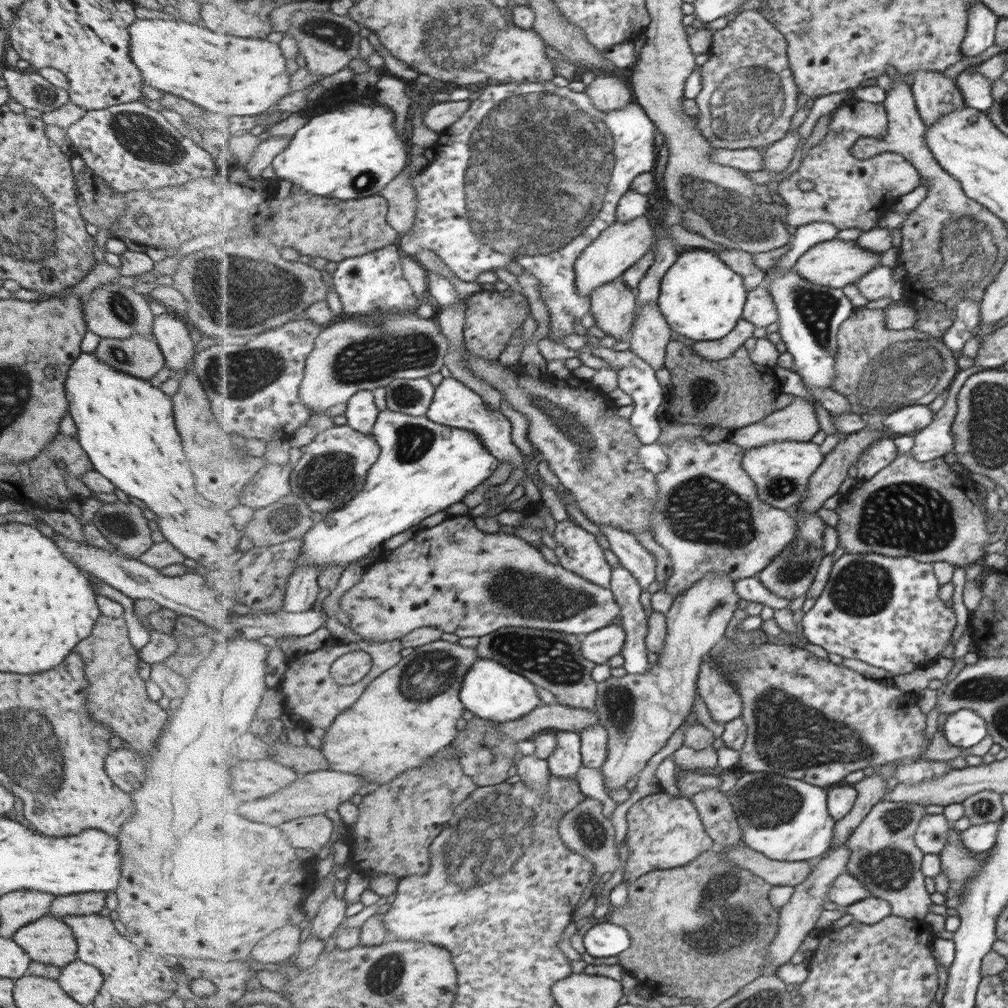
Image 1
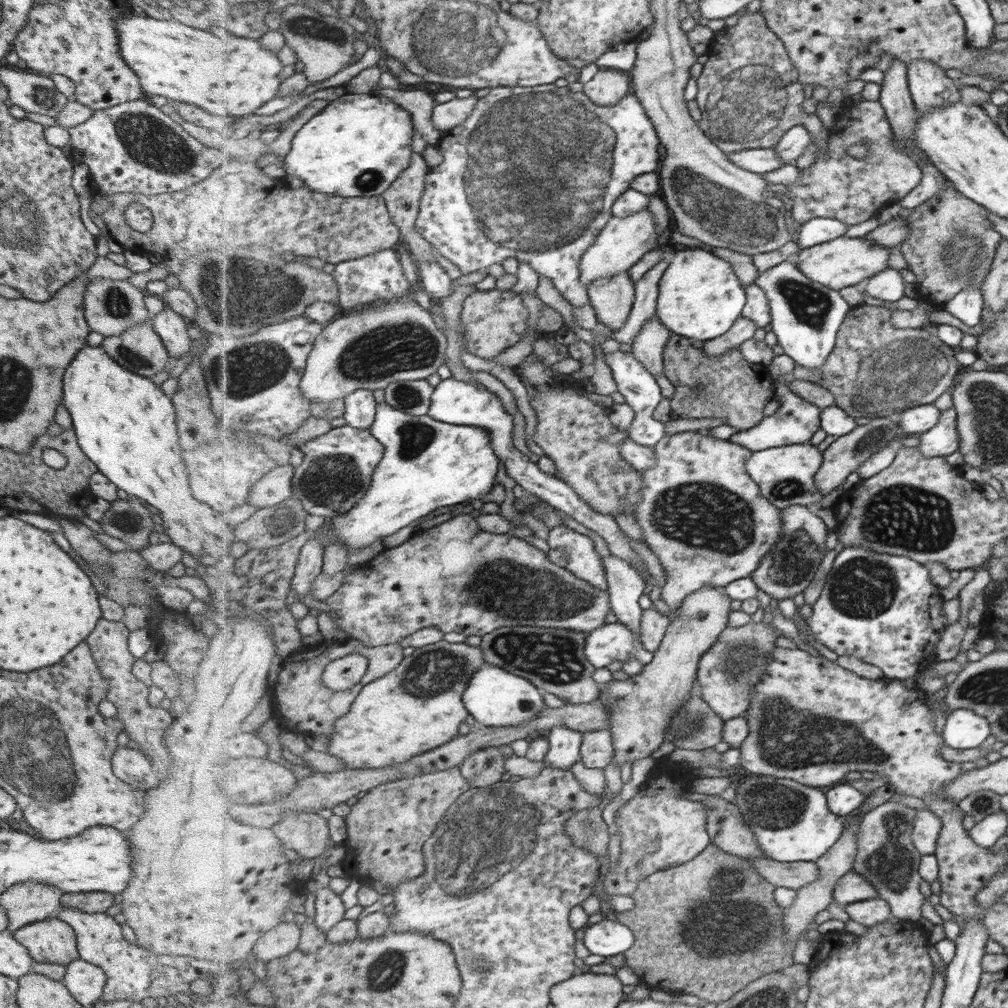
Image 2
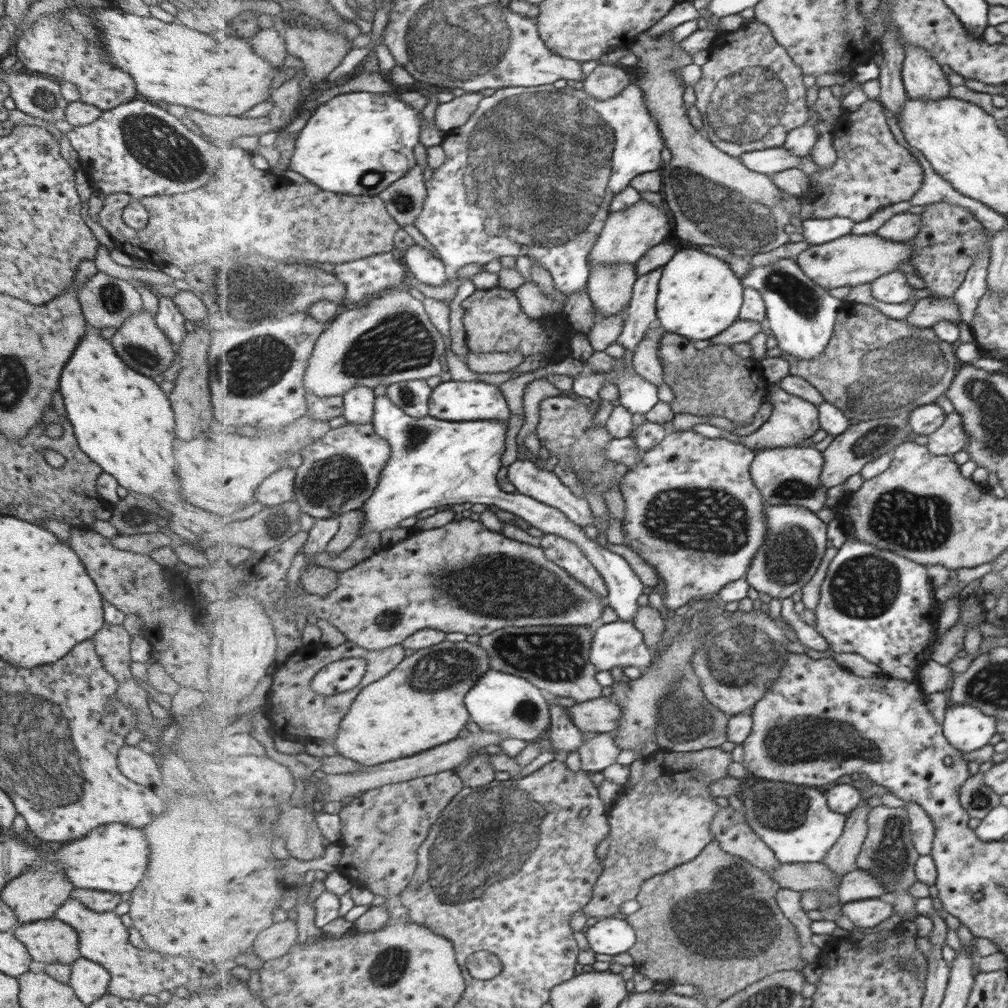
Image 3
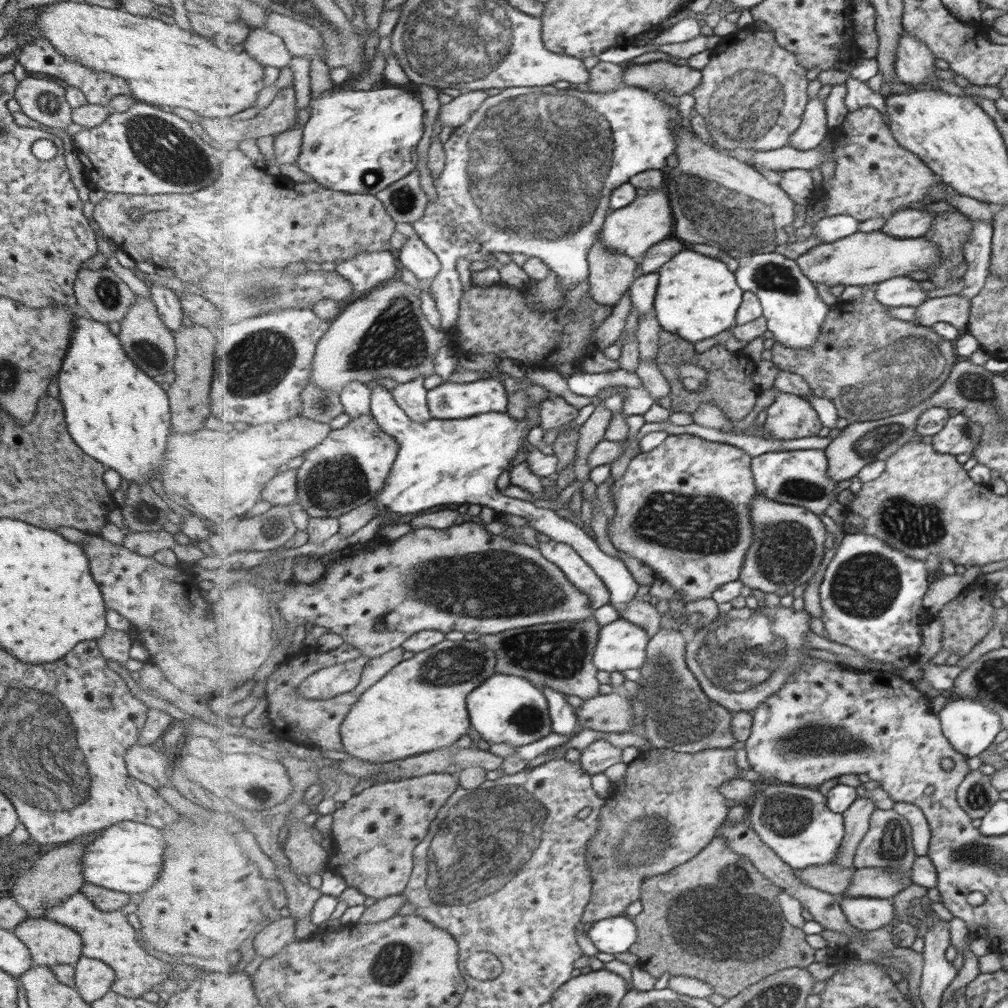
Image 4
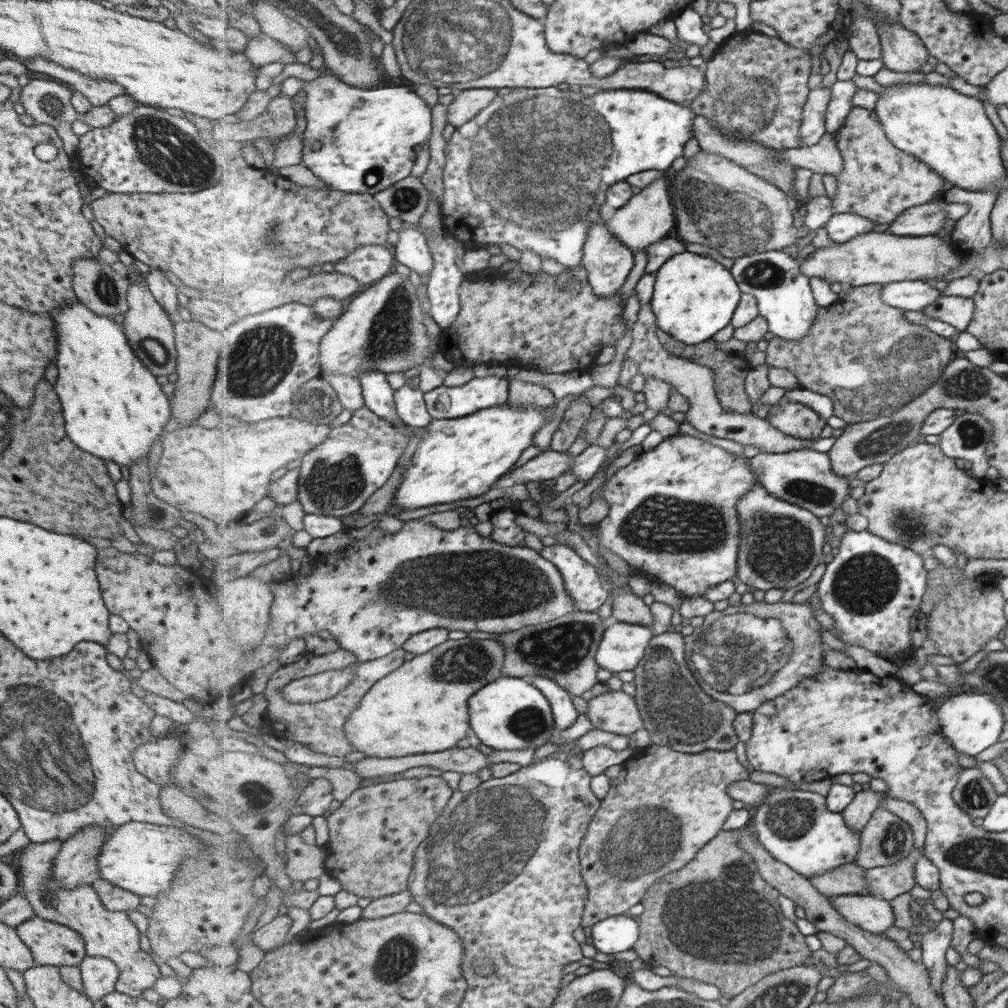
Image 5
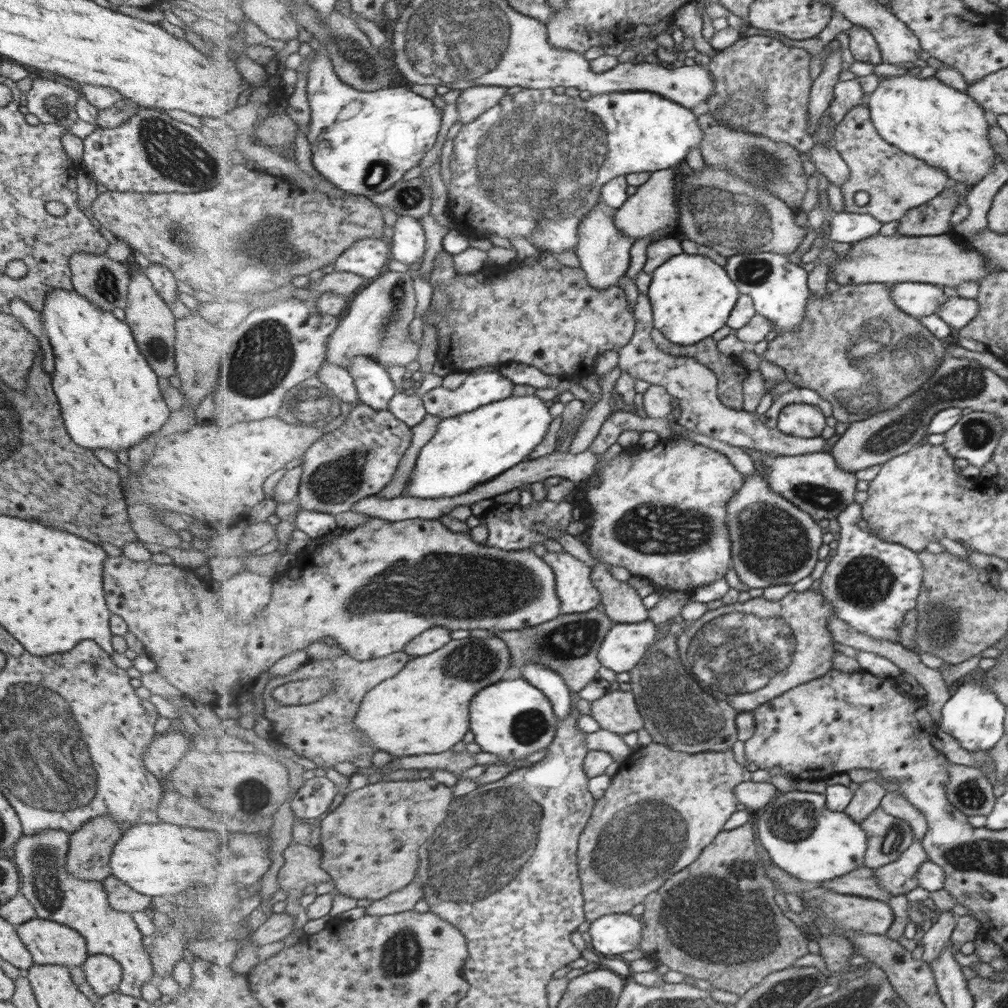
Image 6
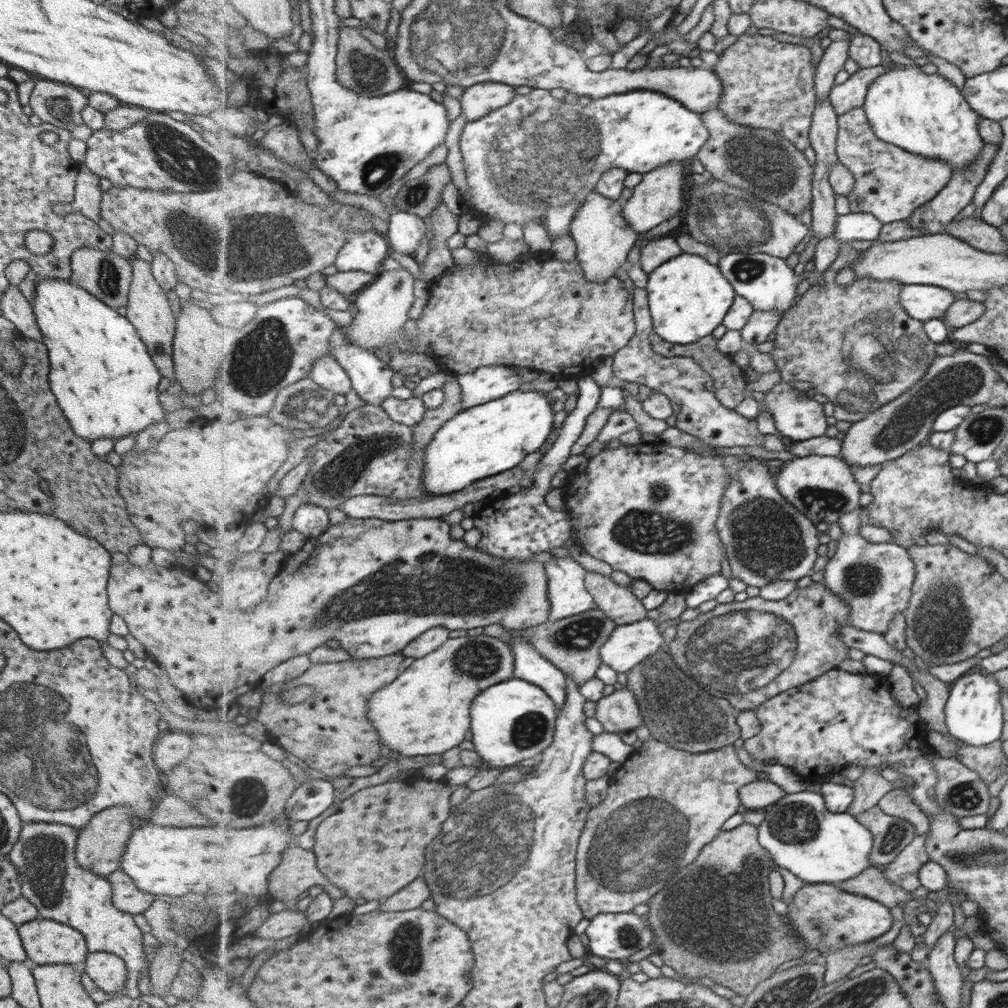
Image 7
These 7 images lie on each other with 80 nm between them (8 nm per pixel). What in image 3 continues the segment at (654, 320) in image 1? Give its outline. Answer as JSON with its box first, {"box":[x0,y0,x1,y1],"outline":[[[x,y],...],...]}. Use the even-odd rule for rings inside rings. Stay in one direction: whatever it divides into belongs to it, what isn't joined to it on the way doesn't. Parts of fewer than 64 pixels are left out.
{"box":[633,326,666,386],"outline":[[[655,326],[649,329],[644,339],[639,343],[637,350],[633,354],[633,365],[635,371],[641,377],[647,379],[653,385],[661,386],[666,380],[664,365],[659,357],[660,340],[665,334],[662,327]]]}

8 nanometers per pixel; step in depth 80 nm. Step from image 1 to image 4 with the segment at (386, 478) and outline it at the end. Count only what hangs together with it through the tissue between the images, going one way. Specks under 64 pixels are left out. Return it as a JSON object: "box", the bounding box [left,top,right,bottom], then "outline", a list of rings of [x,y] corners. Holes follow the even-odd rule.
{"box":[367,382,639,611],"outline":[[[377,382],[367,384],[371,388],[371,411],[372,415],[378,420],[379,426],[383,432],[387,432],[399,442],[399,454],[394,462],[394,468],[390,477],[387,479],[386,485],[379,492],[377,497],[377,508],[379,508],[379,517],[385,516],[387,512],[399,514],[400,516],[415,516],[417,512],[423,510],[434,511],[441,506],[458,505],[464,508],[466,505],[475,504],[479,506],[487,506],[493,508],[499,514],[515,515],[529,520],[530,525],[537,531],[546,534],[557,542],[567,543],[573,546],[580,555],[595,569],[595,572],[606,583],[611,593],[610,603],[619,611],[628,609],[629,602],[635,600],[639,585],[637,580],[633,578],[633,574],[627,570],[627,566],[619,558],[613,555],[609,556],[599,548],[599,544],[594,538],[583,532],[583,528],[579,528],[577,524],[573,524],[569,520],[561,518],[555,510],[547,510],[547,508],[537,508],[535,504],[517,500],[517,498],[509,498],[509,496],[501,495],[497,490],[497,480],[499,476],[509,468],[511,462],[517,458],[517,452],[521,450],[523,438],[527,437],[529,430],[529,420],[525,418],[515,420],[509,414],[481,414],[477,417],[462,418],[452,420],[443,420],[432,418],[424,422],[415,422],[398,406],[394,400],[390,390],[385,390],[381,384]]]}

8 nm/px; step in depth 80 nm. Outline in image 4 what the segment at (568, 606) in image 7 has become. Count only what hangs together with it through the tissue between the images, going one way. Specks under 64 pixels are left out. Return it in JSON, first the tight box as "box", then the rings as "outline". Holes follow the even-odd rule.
{"box":[538,539,611,610],"outline":[[[550,539],[540,543],[538,547],[548,559],[551,559],[551,562],[563,569],[566,577],[579,590],[588,594],[595,610],[610,602],[611,593],[606,583],[573,546]]]}

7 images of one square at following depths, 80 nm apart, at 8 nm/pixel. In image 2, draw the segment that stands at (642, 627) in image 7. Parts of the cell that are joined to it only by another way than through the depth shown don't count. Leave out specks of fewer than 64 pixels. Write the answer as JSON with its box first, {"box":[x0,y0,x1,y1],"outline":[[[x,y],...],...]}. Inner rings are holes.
{"box":[586,622,654,668],"outline":[[[607,622],[588,634],[586,656],[596,668],[607,668],[615,660],[627,662],[632,656],[647,666],[654,653],[646,650],[639,639],[626,624]]]}

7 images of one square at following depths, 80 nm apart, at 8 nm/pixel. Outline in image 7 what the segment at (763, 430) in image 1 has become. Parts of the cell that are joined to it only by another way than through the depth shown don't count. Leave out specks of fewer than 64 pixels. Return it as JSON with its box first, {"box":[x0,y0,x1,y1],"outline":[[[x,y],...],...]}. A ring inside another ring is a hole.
{"box":[760,379,829,443],"outline":[[[784,379],[765,393],[764,400],[765,404],[761,402],[760,412],[769,411],[774,419],[777,431],[792,442],[797,443],[811,438],[818,438],[827,432],[829,422],[827,422],[823,400],[807,398],[805,394],[801,394],[797,388],[793,388]]]}

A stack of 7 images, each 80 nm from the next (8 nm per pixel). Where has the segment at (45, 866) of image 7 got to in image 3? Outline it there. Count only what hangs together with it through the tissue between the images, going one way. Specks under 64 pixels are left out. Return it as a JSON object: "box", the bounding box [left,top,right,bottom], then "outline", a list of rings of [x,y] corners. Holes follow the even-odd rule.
{"box":[54,900,167,1000],"outline":[[[67,900],[55,910],[54,919],[68,924],[78,936],[78,949],[81,957],[99,963],[109,974],[109,983],[106,992],[116,997],[127,1000],[139,1000],[144,994],[157,995],[165,990],[165,982],[157,982],[159,972],[155,966],[167,966],[159,964],[161,958],[151,952],[137,950],[127,939],[127,927],[125,927],[119,916],[110,912],[95,912],[87,910],[79,900]],[[157,972],[157,974],[149,974]]]}

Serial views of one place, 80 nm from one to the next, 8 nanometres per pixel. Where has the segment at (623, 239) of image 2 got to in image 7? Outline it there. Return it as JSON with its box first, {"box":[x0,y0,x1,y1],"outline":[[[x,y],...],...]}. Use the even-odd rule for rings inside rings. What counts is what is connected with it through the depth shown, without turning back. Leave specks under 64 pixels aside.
{"box":[623,160,687,236],"outline":[[[673,160],[665,166],[659,166],[657,170],[646,172],[643,180],[634,188],[632,196],[623,203],[623,214],[626,216],[627,222],[641,236],[647,230],[653,230],[659,223],[665,222],[673,218],[681,208],[685,208],[685,172],[687,172],[687,164],[685,161]]]}

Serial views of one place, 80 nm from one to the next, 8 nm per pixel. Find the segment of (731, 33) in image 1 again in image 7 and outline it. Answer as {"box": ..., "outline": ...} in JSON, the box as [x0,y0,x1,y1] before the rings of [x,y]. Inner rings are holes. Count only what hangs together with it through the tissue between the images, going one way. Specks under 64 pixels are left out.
{"box":[714,35,818,150],"outline":[[[739,35],[737,42],[720,56],[714,71],[720,76],[724,86],[717,108],[727,118],[735,123],[771,129],[794,142],[799,150],[805,150],[811,146],[810,130],[818,102],[818,92],[816,90],[817,67],[813,66],[813,54],[807,46],[779,42],[773,36]]]}

